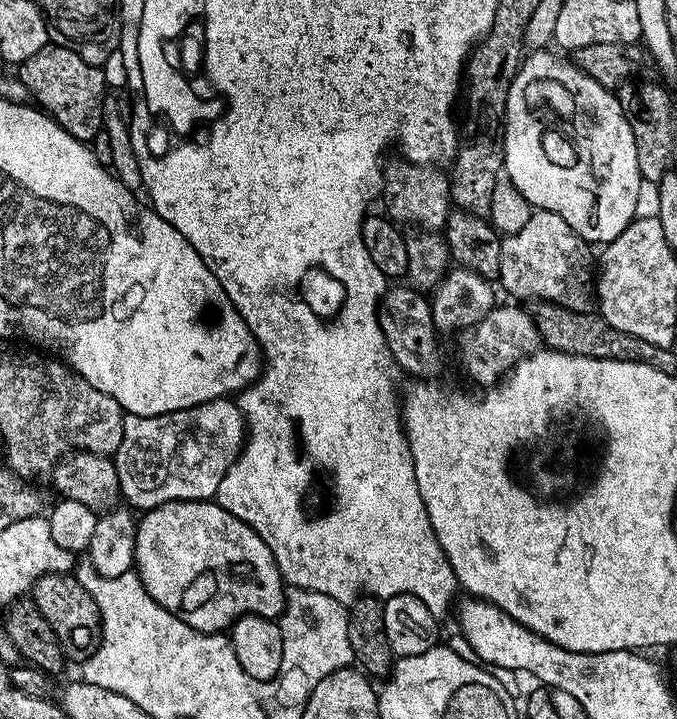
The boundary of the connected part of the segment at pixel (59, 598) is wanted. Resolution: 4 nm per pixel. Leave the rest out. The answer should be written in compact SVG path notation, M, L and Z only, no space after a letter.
M52 573L36 581L32 600L43 617L50 622L65 657L82 664L90 659L100 646L103 636L101 612L89 591L72 574Z

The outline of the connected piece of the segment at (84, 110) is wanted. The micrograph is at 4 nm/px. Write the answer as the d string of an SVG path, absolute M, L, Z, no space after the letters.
M45 44L34 58L19 65L18 79L26 86L29 97L74 138L91 142L103 129L106 85L102 67L78 58L74 50L61 44Z

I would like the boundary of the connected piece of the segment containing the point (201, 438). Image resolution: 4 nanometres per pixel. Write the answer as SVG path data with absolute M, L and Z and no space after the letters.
M232 398L202 402L170 414L125 415L122 442L114 455L120 495L139 510L175 500L212 500L218 482L240 455L245 439L244 416Z

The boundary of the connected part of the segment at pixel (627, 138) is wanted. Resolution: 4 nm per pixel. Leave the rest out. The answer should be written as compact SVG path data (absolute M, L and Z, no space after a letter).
M532 50L525 55L520 69L516 72L515 78L510 82L510 90L506 94L506 110L504 111L504 167L502 169L503 175L508 178L508 180L516 185L519 194L522 194L528 203L531 204L533 209L536 210L547 210L549 212L558 212L561 216L564 217L565 222L571 224L572 229L575 232L580 233L580 237L589 242L595 242L595 240L600 240L599 242L607 242L613 240L614 238L618 238L618 234L622 230L626 230L626 226L630 222L630 207L629 207L629 197L630 190L628 190L628 164L630 168L630 161L633 161L636 156L636 147L634 146L634 130L630 130L630 122L624 117L624 111L622 110L622 106L620 105L617 93L615 91L609 90L607 88L603 88L601 84L598 82L594 82L594 78L590 78L590 74L586 74L573 62L571 59L568 60L559 60L558 57L555 56L557 53L552 50Z

